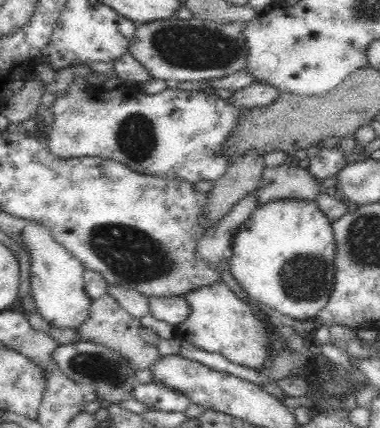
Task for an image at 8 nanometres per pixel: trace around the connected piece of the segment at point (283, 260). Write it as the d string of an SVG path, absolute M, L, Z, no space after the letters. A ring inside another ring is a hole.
M277 199L259 205L235 232L228 253L229 272L256 304L265 303L273 310L292 317L298 326L309 325L329 302L329 296L333 292L336 251L332 221L329 221L329 217L325 217L317 201Z

